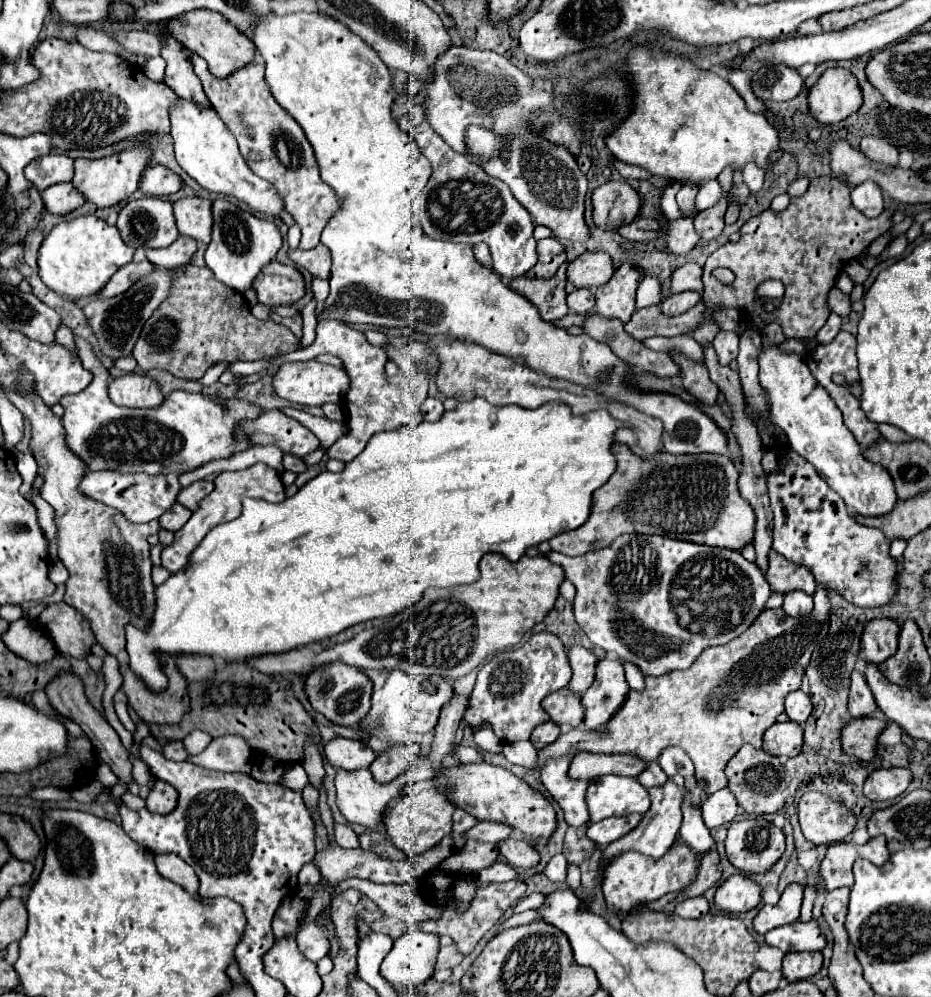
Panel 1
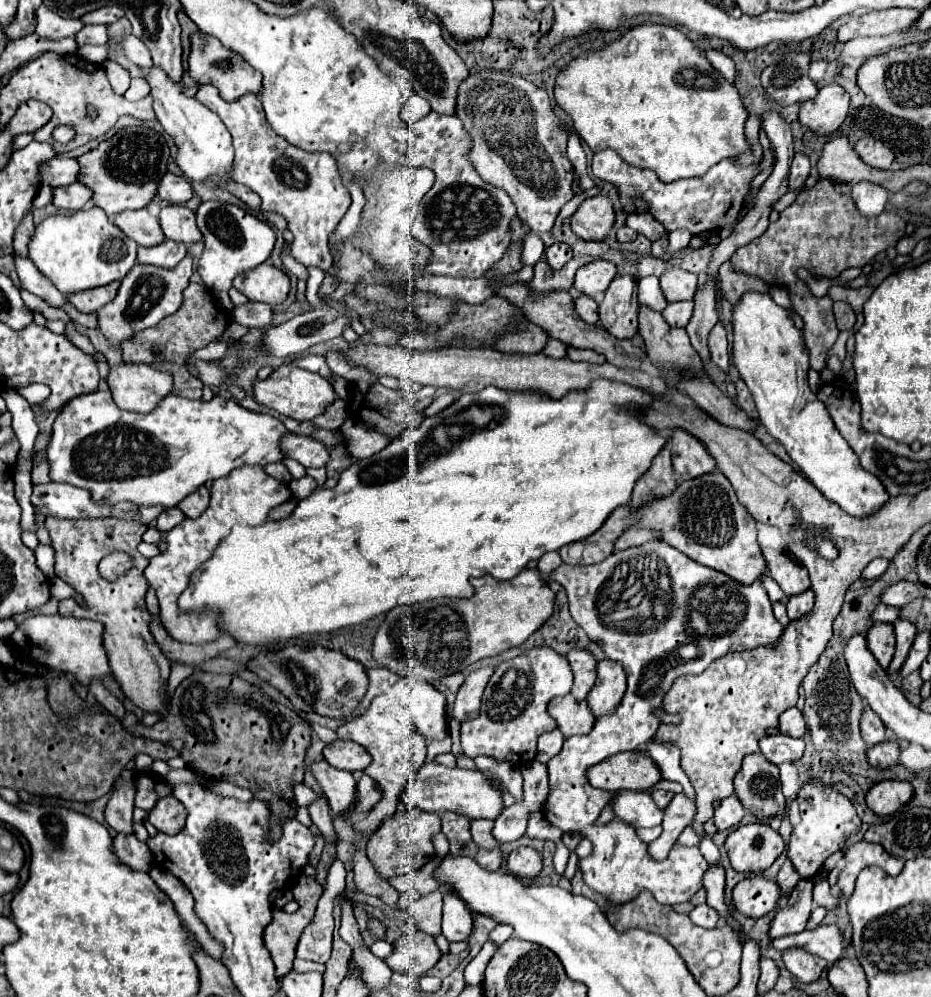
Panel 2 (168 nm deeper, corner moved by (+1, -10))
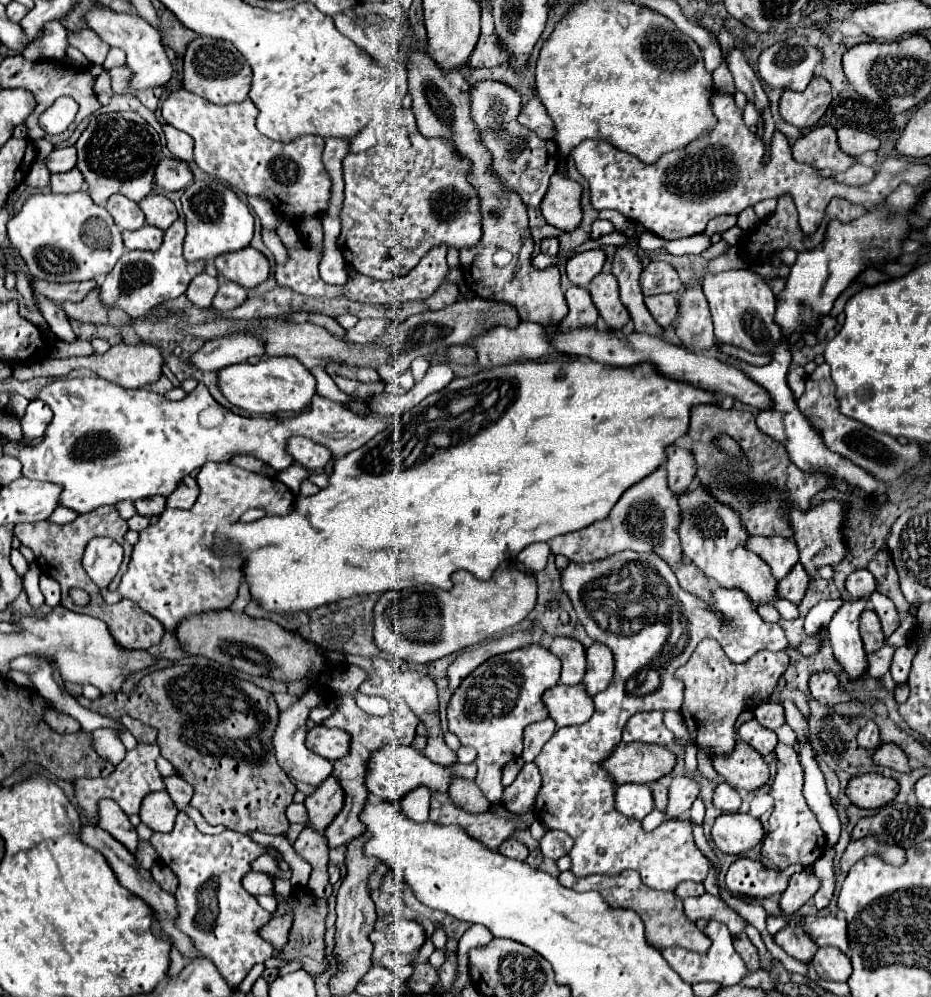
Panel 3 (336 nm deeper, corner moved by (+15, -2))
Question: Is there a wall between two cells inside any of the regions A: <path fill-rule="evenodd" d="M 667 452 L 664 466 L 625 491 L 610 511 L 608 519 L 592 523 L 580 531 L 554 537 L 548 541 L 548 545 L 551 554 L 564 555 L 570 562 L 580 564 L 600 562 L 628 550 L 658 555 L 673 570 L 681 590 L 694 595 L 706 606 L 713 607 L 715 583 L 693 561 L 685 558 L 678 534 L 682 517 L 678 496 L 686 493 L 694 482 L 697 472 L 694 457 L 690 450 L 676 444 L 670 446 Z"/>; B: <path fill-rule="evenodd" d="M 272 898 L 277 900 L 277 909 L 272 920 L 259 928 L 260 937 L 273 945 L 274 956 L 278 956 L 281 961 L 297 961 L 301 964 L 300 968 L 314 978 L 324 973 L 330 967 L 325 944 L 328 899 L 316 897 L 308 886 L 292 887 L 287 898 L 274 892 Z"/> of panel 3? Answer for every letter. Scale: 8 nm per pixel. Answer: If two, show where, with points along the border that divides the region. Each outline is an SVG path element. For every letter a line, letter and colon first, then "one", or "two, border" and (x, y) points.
A: two, border (664, 465), (668, 488), (677, 496)
B: two, border (273, 917), (287, 913), (291, 920), (287, 938), (278, 950), (279, 956)

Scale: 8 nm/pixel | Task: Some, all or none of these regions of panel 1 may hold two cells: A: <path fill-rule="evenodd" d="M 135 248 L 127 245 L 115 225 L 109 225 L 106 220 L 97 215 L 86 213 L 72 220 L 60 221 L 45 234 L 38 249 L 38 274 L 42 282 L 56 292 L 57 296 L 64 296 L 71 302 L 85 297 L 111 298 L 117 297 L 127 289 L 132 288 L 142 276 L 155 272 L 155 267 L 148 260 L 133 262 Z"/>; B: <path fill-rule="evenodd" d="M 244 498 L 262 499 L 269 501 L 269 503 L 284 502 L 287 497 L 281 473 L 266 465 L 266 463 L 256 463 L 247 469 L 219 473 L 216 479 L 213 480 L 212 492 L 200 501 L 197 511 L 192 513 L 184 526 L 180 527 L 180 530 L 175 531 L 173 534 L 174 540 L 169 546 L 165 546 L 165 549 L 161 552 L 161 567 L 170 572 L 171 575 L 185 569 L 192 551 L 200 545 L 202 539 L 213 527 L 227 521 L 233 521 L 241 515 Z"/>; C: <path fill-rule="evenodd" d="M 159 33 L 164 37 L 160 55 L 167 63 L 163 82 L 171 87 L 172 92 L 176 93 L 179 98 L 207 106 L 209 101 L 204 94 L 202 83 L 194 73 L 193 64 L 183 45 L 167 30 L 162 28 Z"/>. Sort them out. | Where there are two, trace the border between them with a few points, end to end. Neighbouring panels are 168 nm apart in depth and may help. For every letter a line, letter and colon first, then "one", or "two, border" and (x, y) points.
A: two, border (132, 262), (124, 264), (96, 295)
B: one
C: one

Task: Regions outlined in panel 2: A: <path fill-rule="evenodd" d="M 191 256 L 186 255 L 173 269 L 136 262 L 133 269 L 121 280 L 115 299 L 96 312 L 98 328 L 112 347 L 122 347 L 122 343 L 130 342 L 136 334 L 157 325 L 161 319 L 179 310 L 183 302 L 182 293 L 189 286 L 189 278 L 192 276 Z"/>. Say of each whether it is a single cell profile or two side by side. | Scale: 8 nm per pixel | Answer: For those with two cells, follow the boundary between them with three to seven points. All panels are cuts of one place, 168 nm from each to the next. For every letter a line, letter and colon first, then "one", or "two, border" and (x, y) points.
A: one

